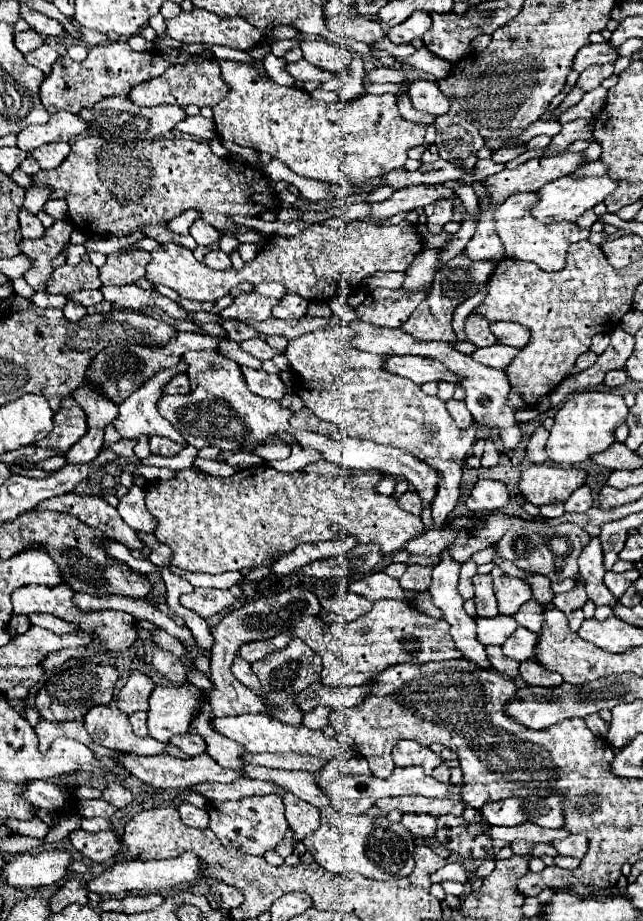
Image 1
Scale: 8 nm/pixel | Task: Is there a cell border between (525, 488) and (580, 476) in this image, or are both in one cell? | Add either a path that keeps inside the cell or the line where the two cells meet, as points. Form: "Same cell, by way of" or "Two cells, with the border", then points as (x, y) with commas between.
Same cell, by way of (553, 482)

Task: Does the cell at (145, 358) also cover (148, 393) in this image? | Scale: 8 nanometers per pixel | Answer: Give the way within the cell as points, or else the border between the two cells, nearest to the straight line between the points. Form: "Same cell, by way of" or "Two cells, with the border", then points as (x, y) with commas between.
Two cells, with the border (123, 403), (127, 396), (132, 395), (148, 379), (151, 379), (155, 374), (159, 374), (162, 369), (174, 367)

